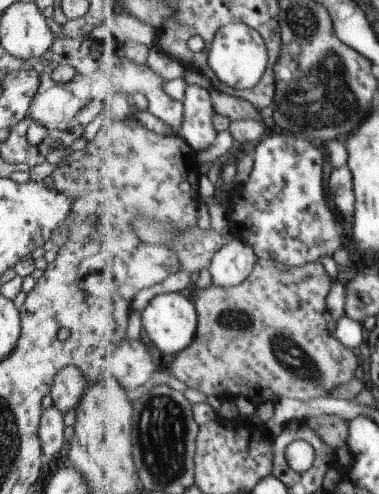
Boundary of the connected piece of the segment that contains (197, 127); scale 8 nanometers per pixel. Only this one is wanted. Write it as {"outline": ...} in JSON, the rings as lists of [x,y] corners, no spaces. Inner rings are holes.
{"outline":[[[188,84],[184,100],[184,126],[178,135],[190,142],[194,150],[208,150],[216,144],[220,134],[214,124],[216,113],[211,89],[205,89],[198,84]]]}

